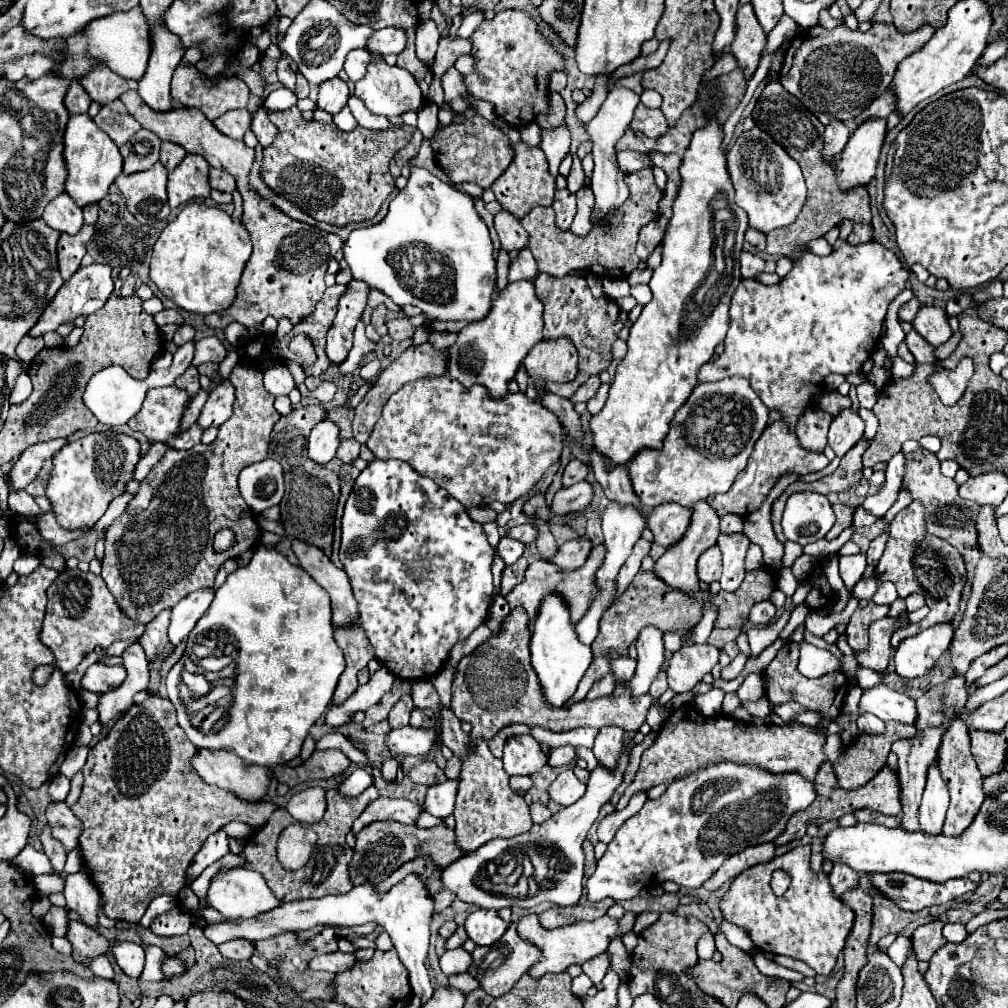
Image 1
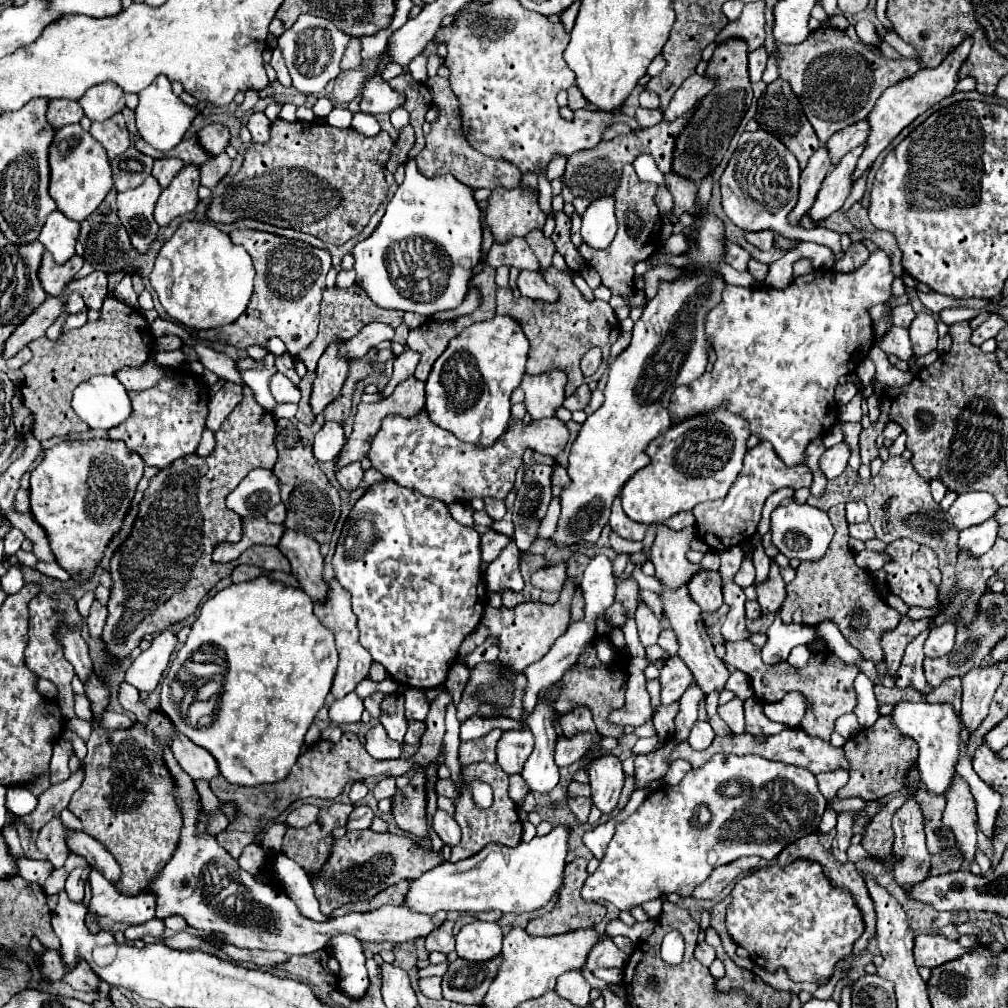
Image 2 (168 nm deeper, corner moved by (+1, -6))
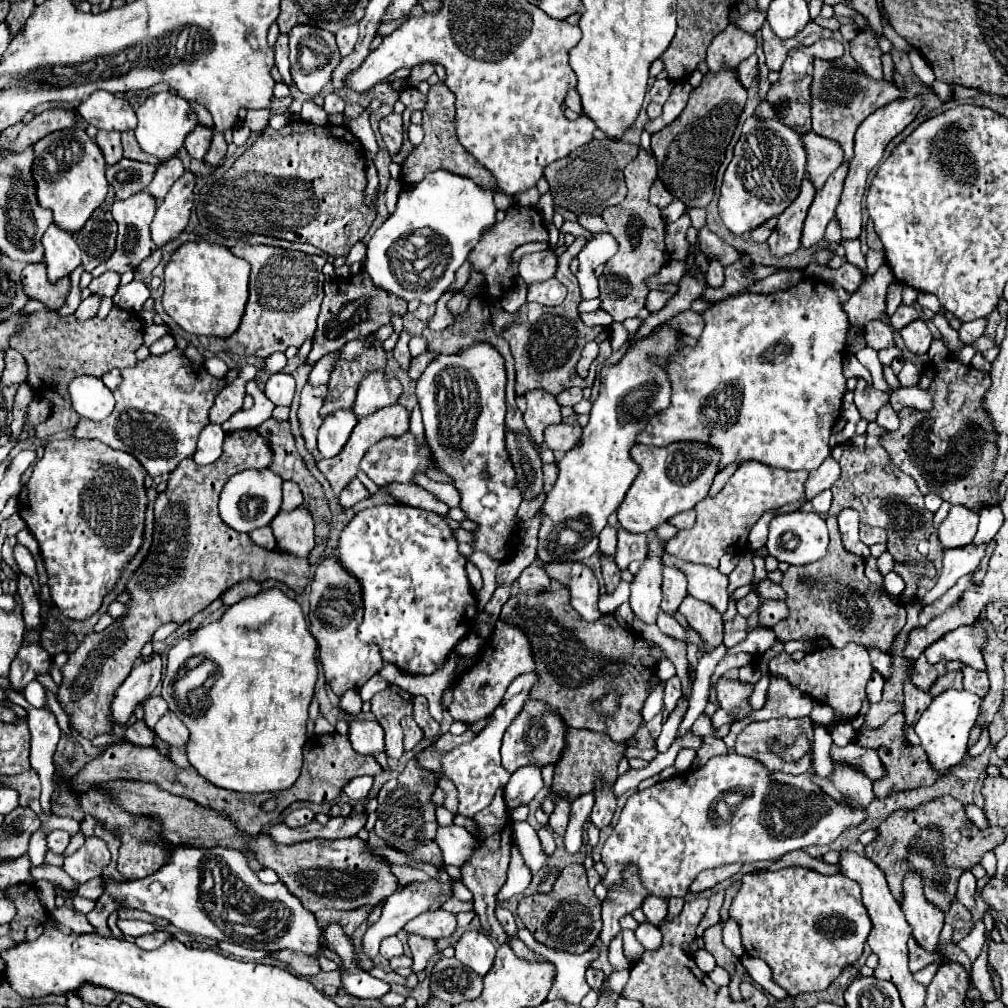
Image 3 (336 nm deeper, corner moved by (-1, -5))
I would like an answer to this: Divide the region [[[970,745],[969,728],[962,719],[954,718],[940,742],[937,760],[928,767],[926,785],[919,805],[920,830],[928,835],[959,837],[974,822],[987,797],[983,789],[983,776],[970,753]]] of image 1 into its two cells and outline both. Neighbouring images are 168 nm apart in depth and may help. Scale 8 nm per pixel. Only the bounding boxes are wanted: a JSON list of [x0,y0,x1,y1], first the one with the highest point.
[[937,718,987,837],[919,760,949,835]]

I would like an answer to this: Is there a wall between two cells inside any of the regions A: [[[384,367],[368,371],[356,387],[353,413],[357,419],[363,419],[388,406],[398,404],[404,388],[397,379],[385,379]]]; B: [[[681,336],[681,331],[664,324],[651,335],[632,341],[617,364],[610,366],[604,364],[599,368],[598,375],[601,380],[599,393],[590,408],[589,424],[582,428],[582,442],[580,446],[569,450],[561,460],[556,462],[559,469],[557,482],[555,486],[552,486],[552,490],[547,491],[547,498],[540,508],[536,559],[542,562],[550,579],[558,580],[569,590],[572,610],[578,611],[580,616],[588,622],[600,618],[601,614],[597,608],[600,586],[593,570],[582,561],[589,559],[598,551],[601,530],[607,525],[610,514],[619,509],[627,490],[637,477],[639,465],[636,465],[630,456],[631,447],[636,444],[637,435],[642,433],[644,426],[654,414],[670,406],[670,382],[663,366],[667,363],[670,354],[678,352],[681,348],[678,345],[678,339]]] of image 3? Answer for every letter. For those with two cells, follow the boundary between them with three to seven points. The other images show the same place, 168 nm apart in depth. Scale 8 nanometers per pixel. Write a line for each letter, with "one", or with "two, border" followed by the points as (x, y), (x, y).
A: one
B: two, border (581, 562), (563, 561), (546, 563), (544, 565)

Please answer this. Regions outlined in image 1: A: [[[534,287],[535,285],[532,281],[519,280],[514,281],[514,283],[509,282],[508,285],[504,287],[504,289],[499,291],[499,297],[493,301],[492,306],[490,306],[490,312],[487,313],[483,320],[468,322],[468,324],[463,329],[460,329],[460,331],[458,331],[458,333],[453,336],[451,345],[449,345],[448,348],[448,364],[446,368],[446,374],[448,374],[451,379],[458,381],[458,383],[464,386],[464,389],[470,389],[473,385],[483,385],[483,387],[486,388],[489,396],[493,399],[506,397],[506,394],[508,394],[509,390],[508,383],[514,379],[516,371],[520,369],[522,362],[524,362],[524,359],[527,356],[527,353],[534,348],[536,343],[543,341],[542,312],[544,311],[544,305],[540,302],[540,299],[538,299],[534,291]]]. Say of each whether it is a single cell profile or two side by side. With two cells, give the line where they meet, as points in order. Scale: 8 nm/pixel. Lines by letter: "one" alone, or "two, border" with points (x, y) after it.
A: one

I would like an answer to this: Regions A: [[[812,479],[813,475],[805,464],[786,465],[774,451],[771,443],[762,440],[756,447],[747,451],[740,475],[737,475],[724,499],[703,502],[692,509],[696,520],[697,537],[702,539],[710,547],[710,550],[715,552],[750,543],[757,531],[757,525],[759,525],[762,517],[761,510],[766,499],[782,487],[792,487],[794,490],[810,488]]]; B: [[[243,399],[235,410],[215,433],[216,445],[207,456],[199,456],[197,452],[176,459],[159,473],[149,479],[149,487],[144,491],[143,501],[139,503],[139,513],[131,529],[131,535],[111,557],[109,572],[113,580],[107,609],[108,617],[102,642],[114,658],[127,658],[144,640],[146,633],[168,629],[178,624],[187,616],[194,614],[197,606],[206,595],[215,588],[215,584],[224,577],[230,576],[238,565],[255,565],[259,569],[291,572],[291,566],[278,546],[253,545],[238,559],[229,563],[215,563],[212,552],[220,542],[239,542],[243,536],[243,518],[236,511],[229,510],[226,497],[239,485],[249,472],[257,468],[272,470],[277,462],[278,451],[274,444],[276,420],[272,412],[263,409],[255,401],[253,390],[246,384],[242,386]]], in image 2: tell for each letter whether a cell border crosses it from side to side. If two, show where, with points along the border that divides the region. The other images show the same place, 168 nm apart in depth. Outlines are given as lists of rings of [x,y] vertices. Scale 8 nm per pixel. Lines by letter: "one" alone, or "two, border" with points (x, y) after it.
A: one
B: one

